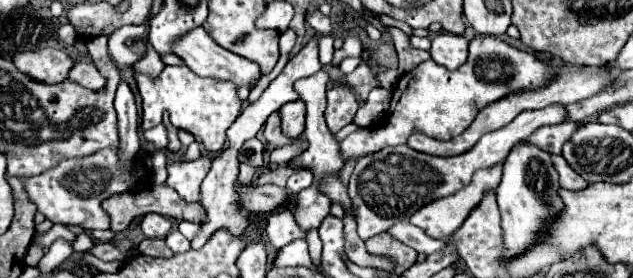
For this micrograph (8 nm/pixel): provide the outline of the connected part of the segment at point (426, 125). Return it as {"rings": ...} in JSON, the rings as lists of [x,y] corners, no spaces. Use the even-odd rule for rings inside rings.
{"rings":[[[476,35],[470,41],[468,61],[456,71],[448,71],[446,67],[428,59],[416,65],[412,71],[404,73],[392,93],[392,103],[386,113],[386,125],[378,129],[362,127],[356,133],[350,133],[340,143],[340,151],[344,151],[344,159],[352,159],[380,151],[388,145],[404,145],[412,129],[422,131],[434,139],[452,139],[460,135],[472,123],[476,111],[480,111],[488,103],[502,99],[512,91],[544,87],[544,83],[548,83],[552,75],[554,69],[550,65],[544,65],[532,53],[520,51],[500,39]]]}

